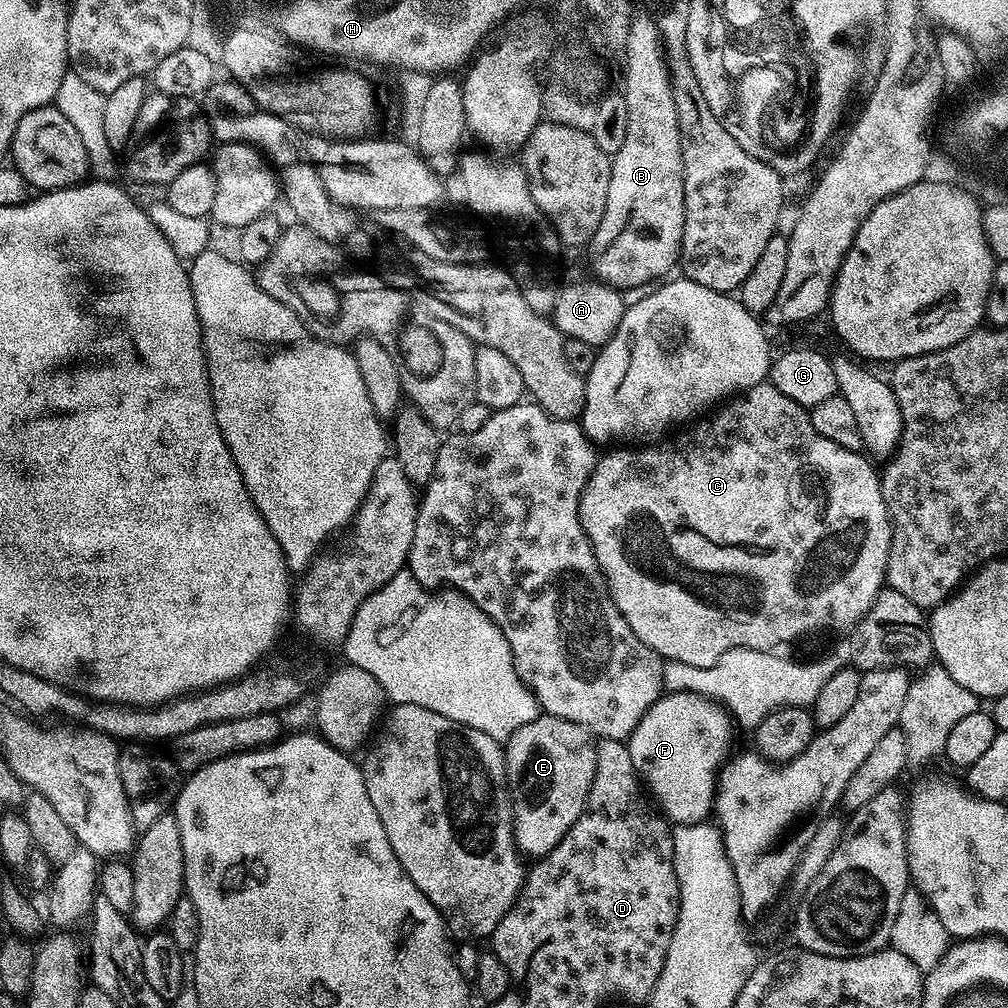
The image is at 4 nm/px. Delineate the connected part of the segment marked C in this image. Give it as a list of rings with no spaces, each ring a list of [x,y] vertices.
[[[771,382],[731,397],[711,414],[689,423],[680,431],[684,430],[673,440],[653,443],[656,444],[653,448],[616,446],[613,452],[605,456],[603,453],[580,495],[582,530],[594,550],[594,558],[602,570],[614,606],[618,606],[622,618],[626,618],[630,630],[665,661],[705,668],[714,666],[726,650],[749,648],[766,652],[779,649],[779,644],[788,644],[815,628],[851,629],[864,617],[866,610],[870,610],[874,598],[885,587],[884,575],[892,541],[892,519],[888,517],[888,507],[882,498],[881,473],[872,469],[873,461],[867,455],[838,446],[838,442],[830,442],[830,438],[822,438],[822,434],[814,430],[809,409],[786,398],[786,394]]]

